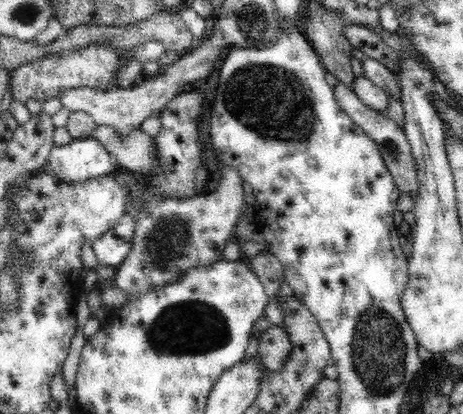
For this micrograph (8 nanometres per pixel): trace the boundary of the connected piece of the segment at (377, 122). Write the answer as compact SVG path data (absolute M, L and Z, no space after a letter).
M337 83L336 86L334 86L333 91L341 109L344 110L359 127L362 127L364 132L366 132L373 142L376 142L378 145L384 163L386 163L388 171L392 173L396 188L400 191L400 194L402 192L408 192L414 197L414 202L416 202L418 194L416 167L414 164L414 157L412 156L411 146L407 141L405 131L401 130L394 121L390 120L387 116L384 116L382 111L374 110L362 103L351 86Z

